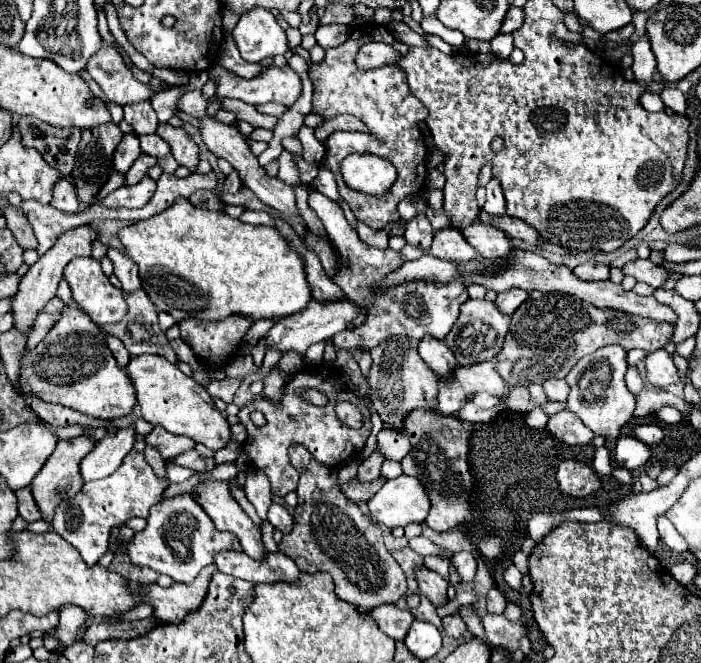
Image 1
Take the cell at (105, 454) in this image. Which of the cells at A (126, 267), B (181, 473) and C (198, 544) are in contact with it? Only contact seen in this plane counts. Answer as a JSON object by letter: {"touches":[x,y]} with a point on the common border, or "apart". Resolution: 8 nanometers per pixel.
{"A":"apart","B":"apart","C":"apart"}

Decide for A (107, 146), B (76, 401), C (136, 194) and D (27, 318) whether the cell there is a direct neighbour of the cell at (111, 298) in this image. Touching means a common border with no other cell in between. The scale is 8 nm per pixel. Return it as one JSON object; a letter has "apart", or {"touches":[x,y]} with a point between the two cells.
{"A":"apart","B":{"touches":[88,316]},"C":"apart","D":{"touches":[71,260]}}

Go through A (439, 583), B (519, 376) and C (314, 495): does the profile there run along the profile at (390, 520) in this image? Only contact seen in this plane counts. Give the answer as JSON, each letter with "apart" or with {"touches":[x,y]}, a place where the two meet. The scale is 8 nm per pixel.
{"A":"apart","B":"apart","C":{"touches":[374,521]}}

